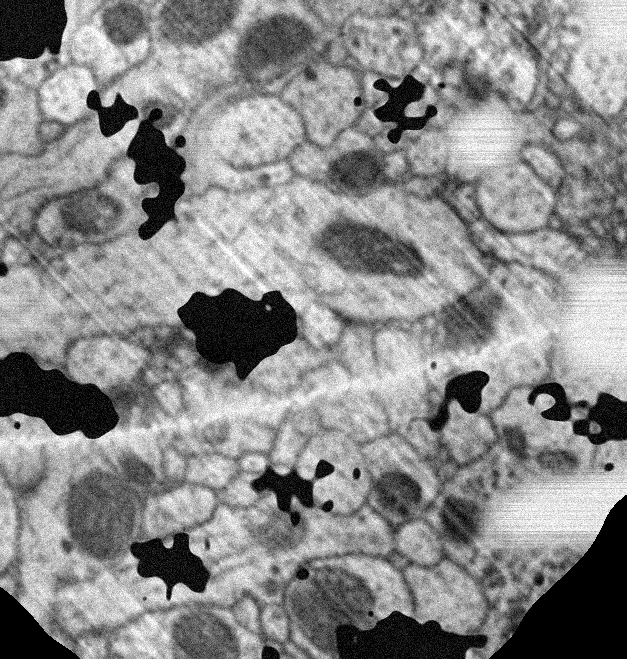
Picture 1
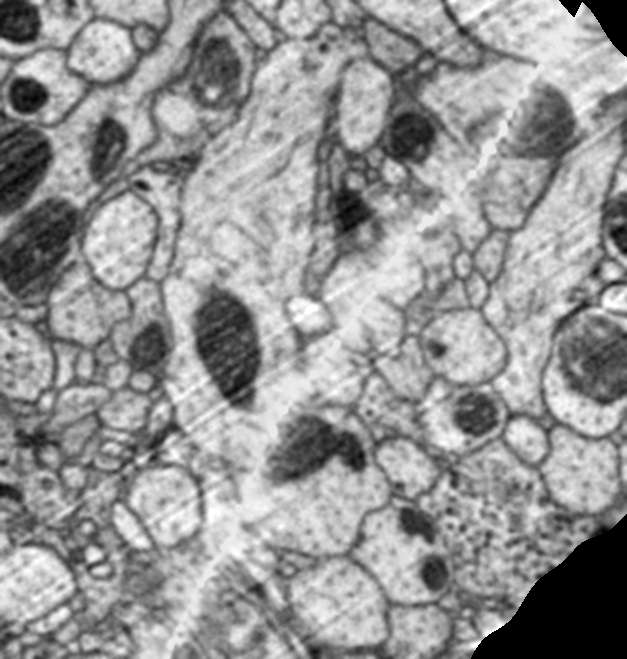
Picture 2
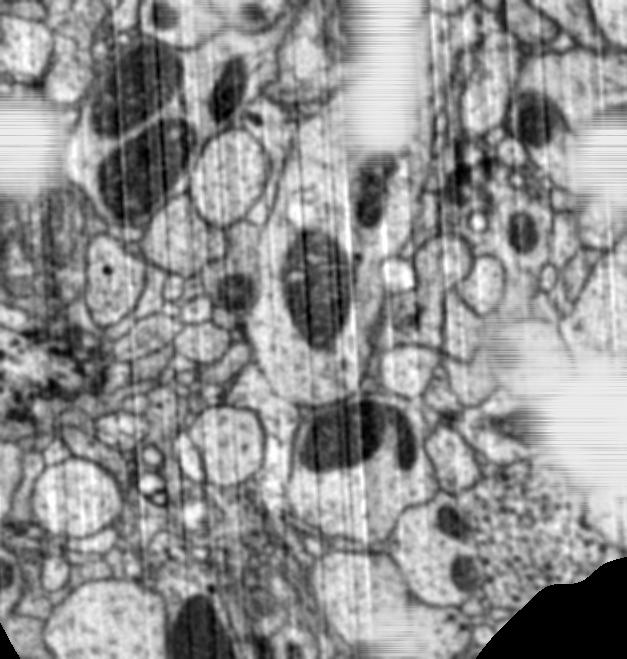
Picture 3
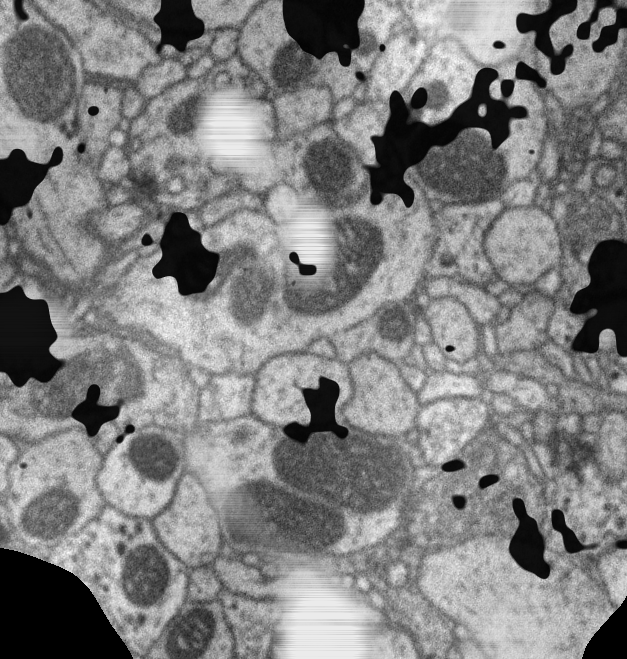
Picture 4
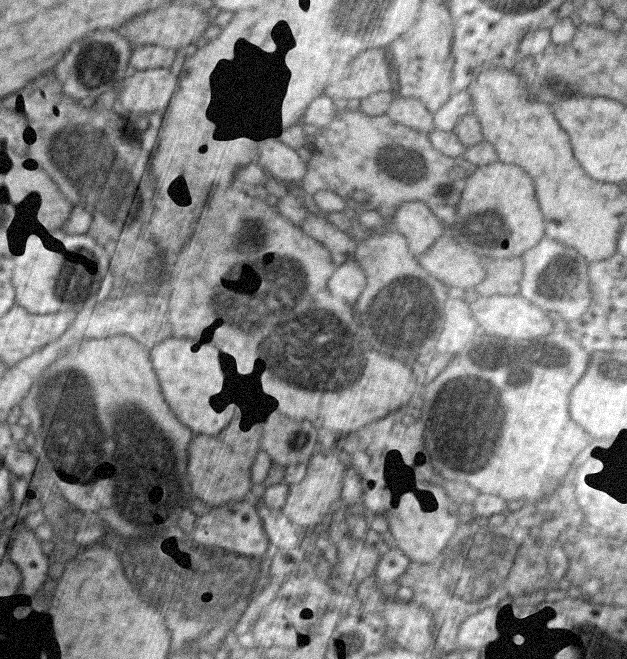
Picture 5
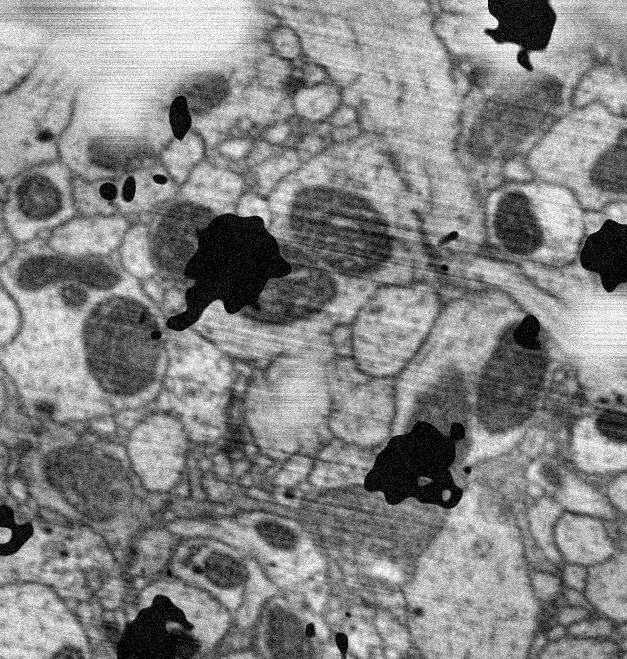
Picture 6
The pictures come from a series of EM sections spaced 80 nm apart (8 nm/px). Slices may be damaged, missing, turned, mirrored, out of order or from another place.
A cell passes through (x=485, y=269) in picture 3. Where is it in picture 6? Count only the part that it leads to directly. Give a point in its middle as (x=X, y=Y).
(x=185, y=151)

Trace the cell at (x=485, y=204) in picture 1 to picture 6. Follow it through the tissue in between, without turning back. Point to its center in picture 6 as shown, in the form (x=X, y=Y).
(x=156, y=447)

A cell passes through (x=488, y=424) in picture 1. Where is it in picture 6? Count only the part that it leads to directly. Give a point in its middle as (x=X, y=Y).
(x=93, y=236)

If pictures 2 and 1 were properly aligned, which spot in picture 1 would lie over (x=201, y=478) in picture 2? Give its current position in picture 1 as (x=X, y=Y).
(x=491, y=229)

